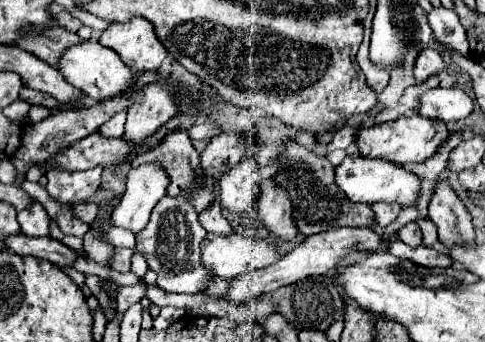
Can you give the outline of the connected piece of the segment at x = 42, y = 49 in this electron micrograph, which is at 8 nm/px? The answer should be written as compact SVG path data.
M55 26L55 28L41 32L41 34L29 32L25 38L21 38L21 42L17 42L17 46L35 54L37 58L47 62L49 66L59 68L59 58L65 54L67 48L75 46L77 42L81 42L81 38L75 32L69 32L69 30L63 30L61 26Z

